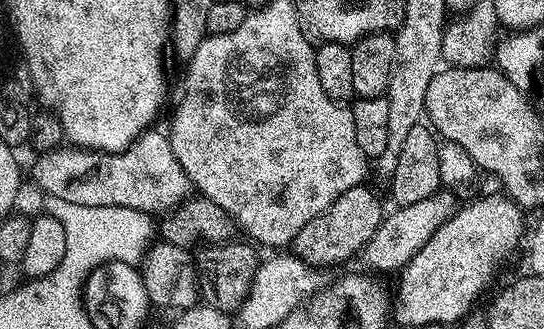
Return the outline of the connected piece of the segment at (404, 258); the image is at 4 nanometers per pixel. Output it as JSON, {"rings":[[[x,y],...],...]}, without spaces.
{"rings":[[[441,195],[421,199],[419,203],[402,205],[392,211],[394,213],[386,212],[382,216],[379,231],[375,231],[375,235],[371,235],[371,239],[367,239],[367,243],[357,252],[355,265],[358,265],[358,270],[368,271],[373,275],[396,274],[417,254],[419,247],[423,247],[423,243],[427,243],[427,239],[435,235],[447,216],[445,201]]]}

